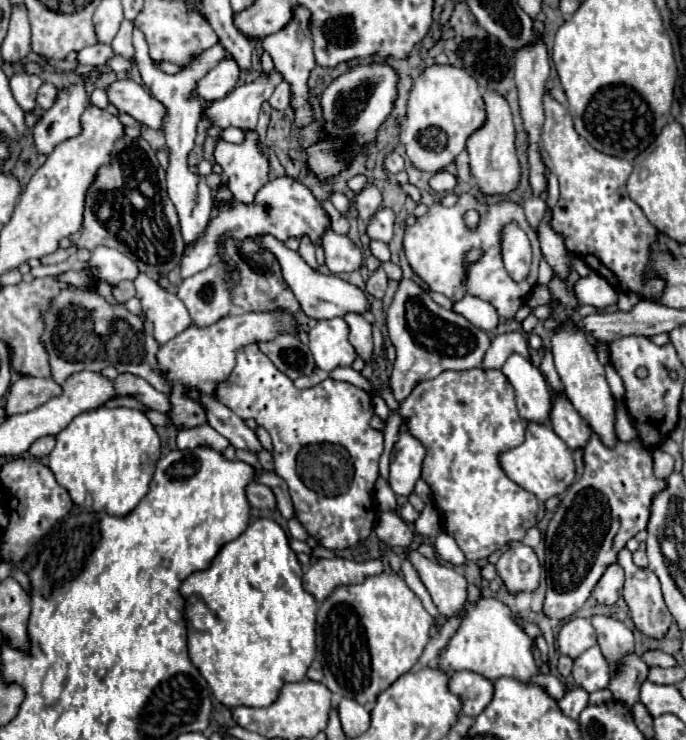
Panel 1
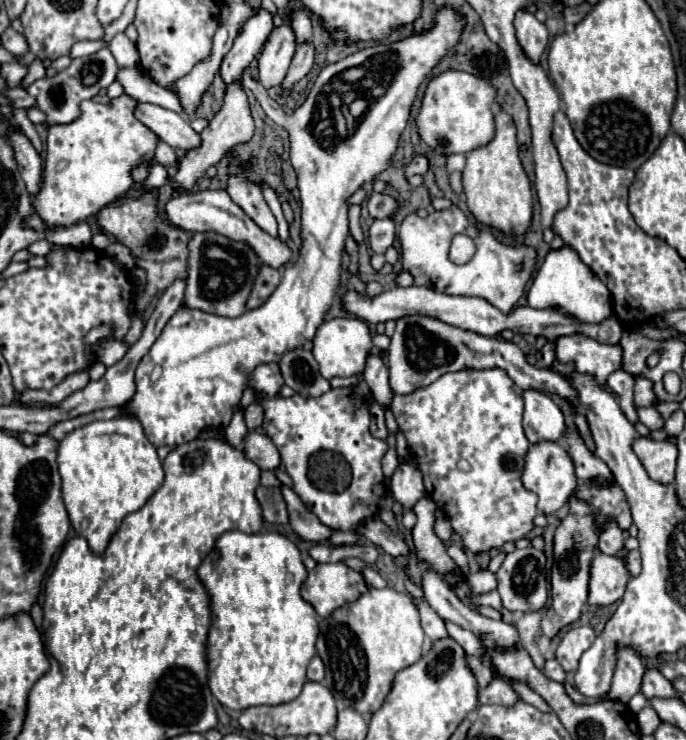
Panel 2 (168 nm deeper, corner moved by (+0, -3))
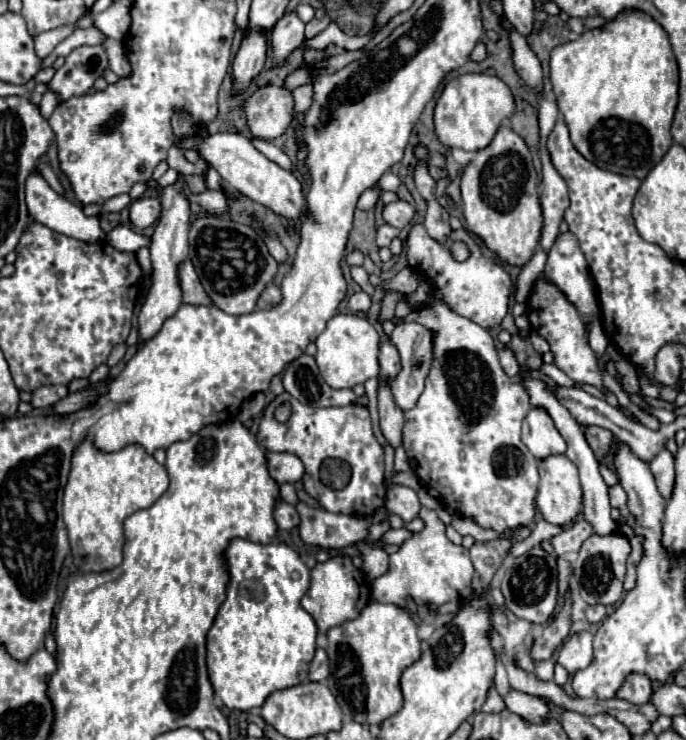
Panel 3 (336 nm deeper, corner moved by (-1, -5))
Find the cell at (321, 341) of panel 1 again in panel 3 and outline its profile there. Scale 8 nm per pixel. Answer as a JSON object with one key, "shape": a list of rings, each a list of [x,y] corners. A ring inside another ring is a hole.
{"shape":[[[337,313],[333,319],[329,319],[325,331],[315,341],[317,343],[315,359],[319,365],[321,377],[333,389],[353,387],[357,383],[365,383],[371,377],[377,377],[379,375],[379,363],[377,363],[379,339],[381,335],[365,317]]]}

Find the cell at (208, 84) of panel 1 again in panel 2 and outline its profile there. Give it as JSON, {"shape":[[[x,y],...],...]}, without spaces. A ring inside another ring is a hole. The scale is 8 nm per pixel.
{"shape":[[[258,9],[242,27],[238,33],[232,49],[226,53],[222,65],[220,65],[220,75],[224,83],[232,83],[242,75],[242,71],[258,57],[262,51],[268,35],[274,29],[272,13],[266,9]]]}

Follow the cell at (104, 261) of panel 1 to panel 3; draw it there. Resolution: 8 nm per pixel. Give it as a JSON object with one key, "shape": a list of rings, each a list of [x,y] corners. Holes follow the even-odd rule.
{"shape":[[[115,227],[109,235],[107,235],[107,243],[111,247],[115,247],[117,251],[123,251],[123,253],[135,253],[135,249],[139,247],[149,247],[151,239],[144,235],[131,231],[131,227]]]}

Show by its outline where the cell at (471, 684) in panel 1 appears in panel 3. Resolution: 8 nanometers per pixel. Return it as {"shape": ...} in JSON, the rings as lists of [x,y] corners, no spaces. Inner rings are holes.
{"shape":[[[509,689],[509,691],[503,695],[503,701],[505,701],[505,707],[507,707],[511,713],[517,713],[519,717],[523,717],[523,719],[527,719],[527,721],[531,721],[531,723],[543,723],[547,717],[551,717],[549,705],[547,705],[543,699],[525,695],[525,693],[521,693],[521,691]]]}

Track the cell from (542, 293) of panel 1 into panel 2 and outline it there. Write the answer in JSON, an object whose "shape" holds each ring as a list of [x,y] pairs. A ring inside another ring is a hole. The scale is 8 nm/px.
{"shape":[[[568,245],[548,251],[526,297],[528,297],[528,305],[534,309],[548,309],[558,305],[562,311],[572,313],[578,321],[584,321],[590,325],[600,323],[612,315],[610,293],[606,285],[592,273],[592,269],[588,269],[588,265],[580,261],[578,253]]]}

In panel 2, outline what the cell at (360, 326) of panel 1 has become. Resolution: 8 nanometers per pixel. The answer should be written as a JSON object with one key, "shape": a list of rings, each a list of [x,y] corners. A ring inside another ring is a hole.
{"shape":[[[372,347],[372,353],[370,353],[370,359],[366,363],[366,369],[364,369],[364,379],[372,391],[372,397],[376,399],[376,403],[382,407],[382,409],[390,409],[392,405],[392,389],[388,385],[388,367],[386,363],[378,357],[378,347]]]}

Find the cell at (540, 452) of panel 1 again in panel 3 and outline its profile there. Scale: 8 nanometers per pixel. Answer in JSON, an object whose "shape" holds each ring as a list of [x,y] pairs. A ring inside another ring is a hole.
{"shape":[[[549,455],[539,461],[539,493],[537,493],[537,509],[541,511],[543,519],[553,525],[567,525],[575,519],[581,507],[581,485],[577,467],[565,455]]]}

